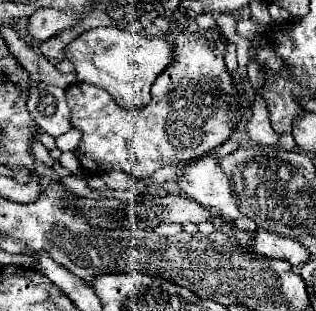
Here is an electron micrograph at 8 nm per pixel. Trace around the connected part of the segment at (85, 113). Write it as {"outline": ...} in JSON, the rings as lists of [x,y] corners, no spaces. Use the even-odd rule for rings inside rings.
{"outline":[[[171,28],[171,32],[167,32],[167,42],[177,46],[175,66],[169,66],[165,74],[159,74],[159,78],[153,82],[151,102],[147,106],[135,108],[135,110],[123,110],[121,106],[115,104],[115,100],[105,90],[99,90],[91,84],[81,84],[81,82],[65,90],[69,108],[71,108],[71,126],[75,126],[81,132],[81,142],[75,150],[75,156],[79,160],[79,166],[85,172],[89,172],[87,176],[99,176],[111,170],[123,170],[133,178],[149,178],[161,166],[199,158],[211,152],[213,148],[217,148],[219,144],[223,144],[231,136],[235,124],[241,118],[241,112],[239,112],[239,100],[237,100],[239,94],[237,90],[233,90],[233,80],[227,74],[227,66],[223,60],[227,38],[221,36],[219,30],[205,30],[205,32],[193,32],[193,34],[173,34],[173,30],[179,30],[179,28]],[[209,32],[211,34],[215,32],[217,40],[215,38],[205,40]]]}

